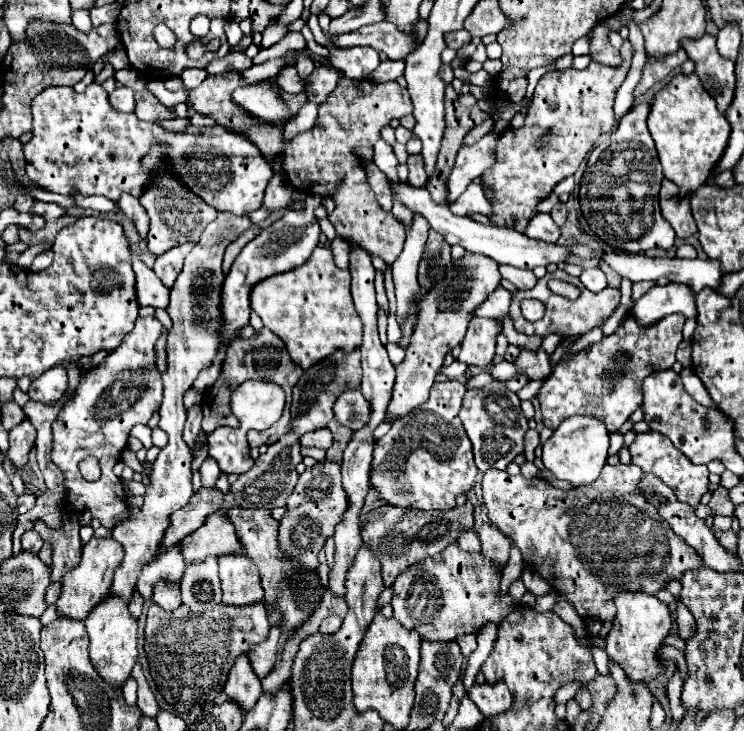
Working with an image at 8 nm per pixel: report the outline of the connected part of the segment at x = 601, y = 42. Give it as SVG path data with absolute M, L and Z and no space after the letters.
M597 22L593 26L593 30L591 30L591 58L617 68L617 64L621 64L621 54L619 54L619 50L615 50L609 44L607 32L609 32L607 22Z

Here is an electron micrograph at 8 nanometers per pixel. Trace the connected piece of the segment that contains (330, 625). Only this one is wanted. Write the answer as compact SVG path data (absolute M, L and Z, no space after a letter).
M327 616L327 618L321 622L319 632L323 632L323 634L333 634L333 632L337 632L337 630L341 628L341 624L343 624L343 618L341 618L341 616Z

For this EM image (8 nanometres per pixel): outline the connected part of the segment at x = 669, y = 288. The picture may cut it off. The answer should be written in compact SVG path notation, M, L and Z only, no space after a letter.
M667 284L667 286L653 286L647 294L643 294L631 314L637 320L639 326L653 326L661 318L669 314L683 314L685 318L693 318L697 308L695 308L695 298L689 292L685 284Z

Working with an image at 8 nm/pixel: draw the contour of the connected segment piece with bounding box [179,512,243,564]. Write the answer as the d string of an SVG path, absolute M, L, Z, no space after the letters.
M213 512L211 516L207 516L205 524L193 534L185 536L179 546L187 564L193 564L193 560L205 560L207 556L241 554L243 550L231 520L221 512Z

